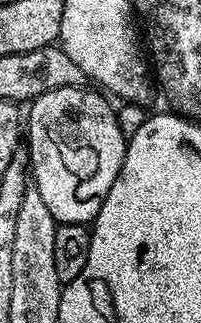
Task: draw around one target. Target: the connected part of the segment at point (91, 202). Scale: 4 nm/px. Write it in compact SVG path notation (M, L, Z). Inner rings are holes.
M89 86L51 90L32 101L28 105L29 112L27 108L27 151L31 180L58 224L88 225L96 218L123 166L127 133L117 120L114 105L109 105L110 97L92 90L97 91Z

